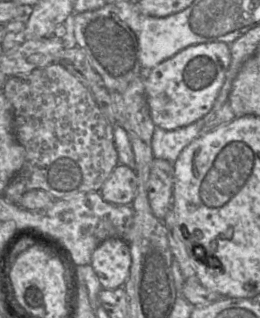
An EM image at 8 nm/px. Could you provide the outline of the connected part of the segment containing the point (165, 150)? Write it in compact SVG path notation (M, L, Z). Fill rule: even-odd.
M206 115L186 127L175 130L164 130L156 126L152 136L154 158L174 163L184 148L201 135L203 126L211 121L206 122L205 117Z

